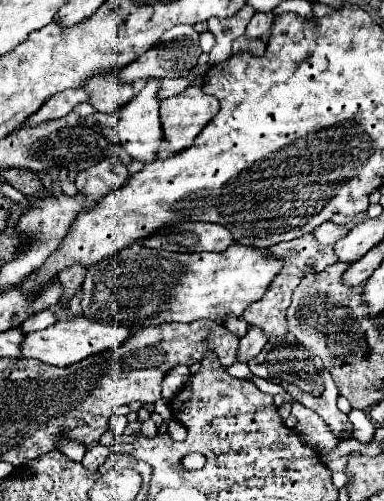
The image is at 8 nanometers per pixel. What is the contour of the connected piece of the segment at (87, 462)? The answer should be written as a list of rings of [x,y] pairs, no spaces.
[[[97,444],[97,446],[93,446],[91,450],[85,452],[85,458],[83,458],[81,464],[83,464],[85,468],[89,468],[89,472],[93,472],[93,470],[97,470],[99,464],[105,462],[105,458],[107,458],[111,452],[115,452],[115,446],[101,446],[101,444]]]

